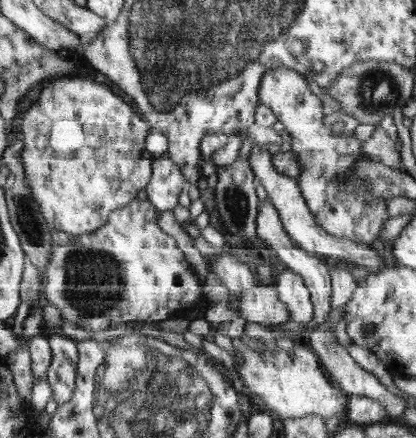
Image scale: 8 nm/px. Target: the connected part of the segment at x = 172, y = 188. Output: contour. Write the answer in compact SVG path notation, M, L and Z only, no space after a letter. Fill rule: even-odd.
M155 159L154 175L145 190L150 200L160 212L178 207L181 195L188 188L189 179L182 173L178 163L170 159Z

